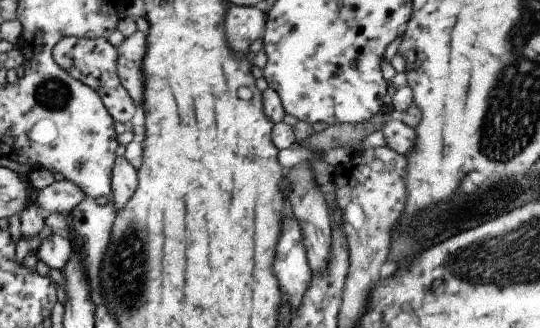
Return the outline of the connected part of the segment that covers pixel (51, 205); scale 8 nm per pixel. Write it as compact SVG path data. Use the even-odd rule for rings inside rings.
M54 181L51 185L37 190L35 203L47 213L69 213L83 201L83 191L71 181Z

